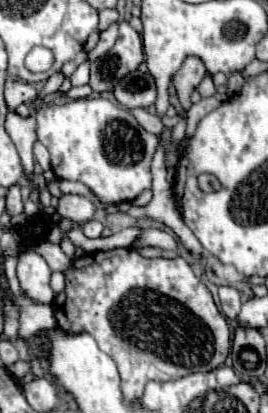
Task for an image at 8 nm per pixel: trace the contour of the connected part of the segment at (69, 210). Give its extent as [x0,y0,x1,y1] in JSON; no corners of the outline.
[58,194,94,224]

